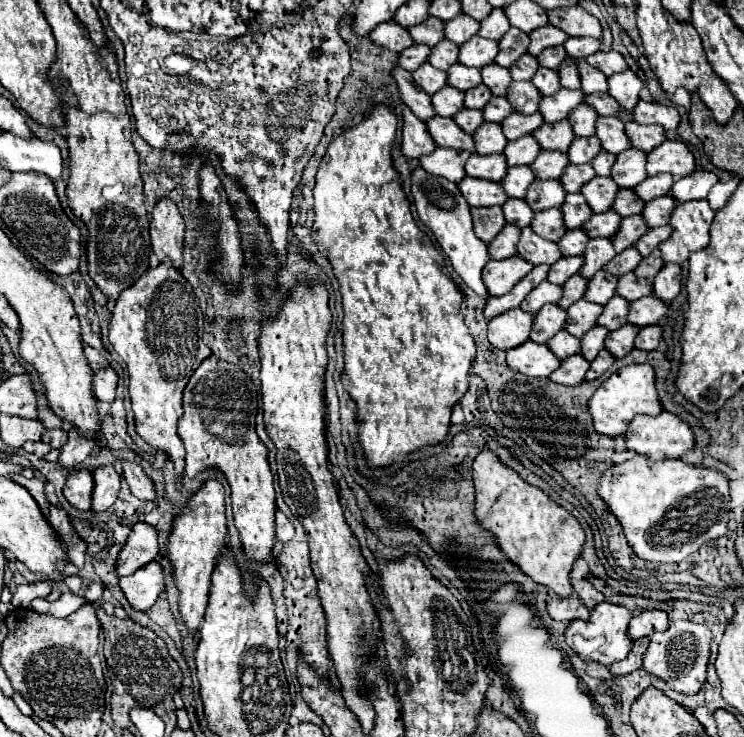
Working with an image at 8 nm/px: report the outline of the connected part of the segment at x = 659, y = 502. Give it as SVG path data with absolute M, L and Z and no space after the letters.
M634 456L610 466L598 482L598 496L620 522L632 552L646 562L680 562L704 542L728 532L728 478L718 470L696 468L682 460L652 462L644 456Z

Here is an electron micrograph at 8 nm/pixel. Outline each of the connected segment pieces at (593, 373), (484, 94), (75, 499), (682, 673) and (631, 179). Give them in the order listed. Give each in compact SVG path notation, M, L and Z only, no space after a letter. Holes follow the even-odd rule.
M600 350L600 356L596 358L596 360L592 360L590 362L590 372L586 374L586 378L584 380L592 380L592 378L600 378L610 366L614 364L614 358L612 358L612 354L608 354L606 350Z
M484 84L470 88L464 96L464 108L484 108L484 104L490 100L490 92L488 88L484 88Z
M72 470L66 478L66 484L62 488L64 498L76 508L76 510L90 510L90 494L94 488L92 474L88 470Z
M678 620L678 622L670 622L666 632L656 632L650 638L650 644L648 644L648 638L636 640L628 658L622 662L614 662L610 666L610 672L612 672L612 676L626 676L626 672L634 672L640 666L644 666L644 670L648 674L662 678L672 690L692 696L692 694L698 694L702 684L706 682L708 656L710 656L710 630L704 628L702 624ZM642 656L644 656L644 660L642 660Z
M634 148L620 152L616 156L616 164L612 166L610 176L620 188L634 188L636 184L640 184L648 176L644 152L634 150Z

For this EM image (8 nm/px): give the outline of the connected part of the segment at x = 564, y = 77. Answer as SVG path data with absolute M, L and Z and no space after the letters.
M566 58L564 64L560 64L558 76L560 76L560 86L562 88L570 88L570 90L578 90L580 88L578 68L576 68L576 64L570 58Z

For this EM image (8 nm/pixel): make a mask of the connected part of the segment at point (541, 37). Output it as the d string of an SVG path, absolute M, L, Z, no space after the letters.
M542 26L534 32L528 34L530 36L530 46L528 46L528 54L536 56L540 50L548 48L548 46L556 46L556 44L564 44L568 40L568 36L552 26Z

